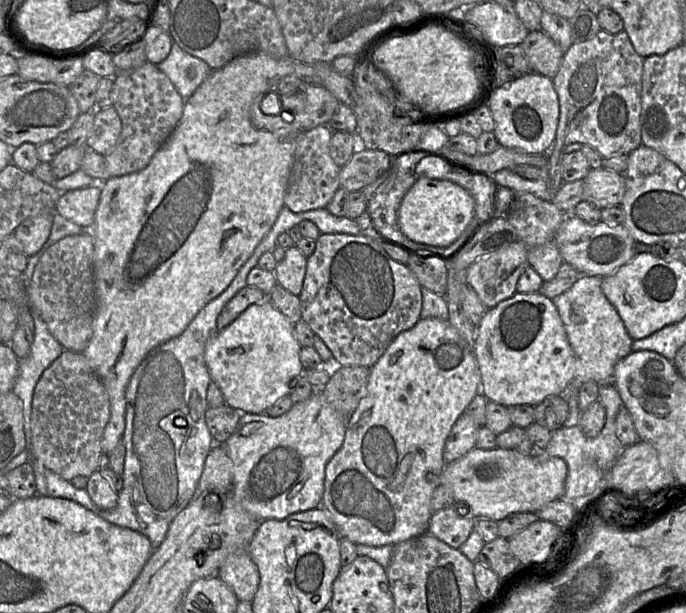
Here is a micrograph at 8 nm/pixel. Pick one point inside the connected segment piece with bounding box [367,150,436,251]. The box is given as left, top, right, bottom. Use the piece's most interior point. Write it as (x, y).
(383, 206)

